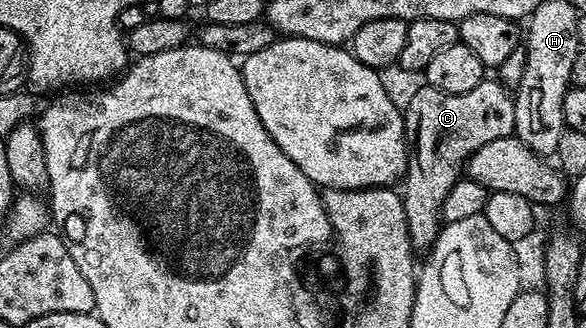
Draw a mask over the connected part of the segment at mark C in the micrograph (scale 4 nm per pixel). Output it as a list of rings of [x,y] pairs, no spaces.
[[[484,78],[469,94],[445,94],[436,88],[420,86],[407,108],[405,104],[403,127],[409,149],[409,163],[401,187],[407,233],[412,249],[427,250],[439,236],[445,194],[461,179],[467,159],[481,150],[485,142],[514,133],[515,101],[512,93],[495,78]]]

